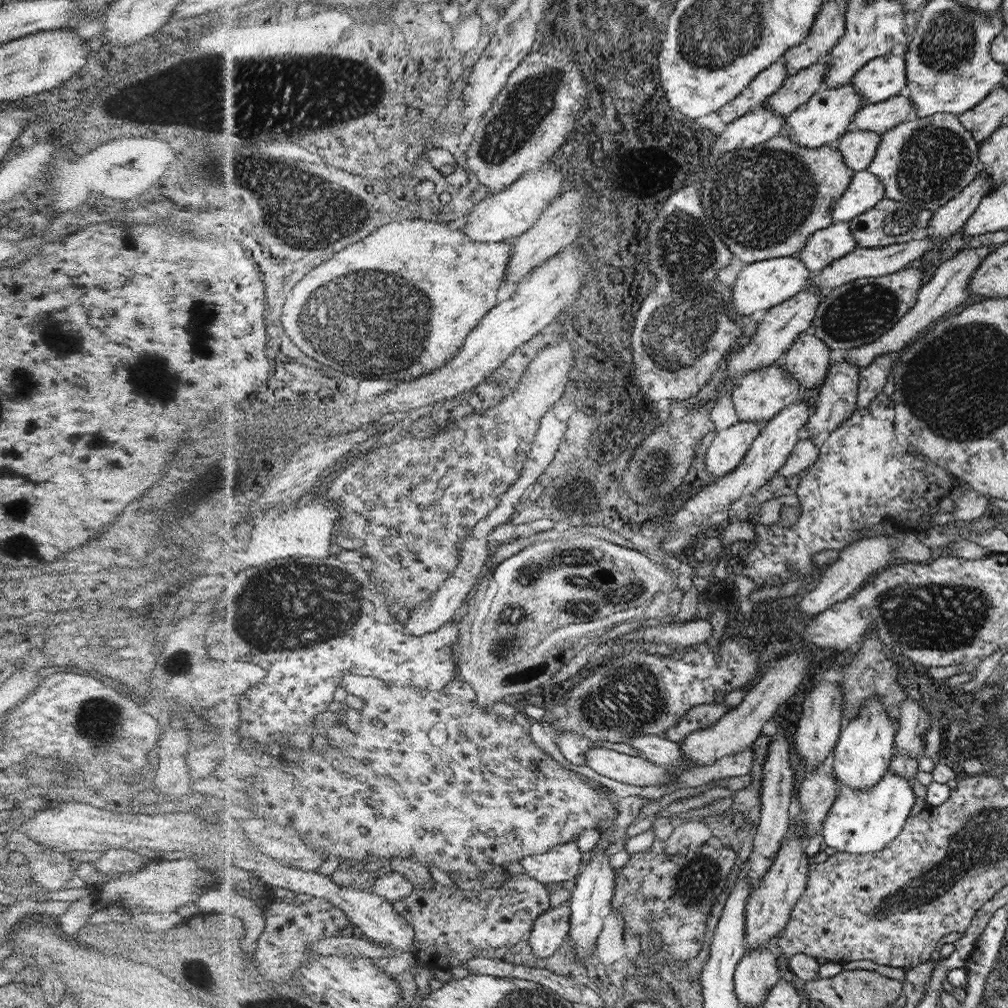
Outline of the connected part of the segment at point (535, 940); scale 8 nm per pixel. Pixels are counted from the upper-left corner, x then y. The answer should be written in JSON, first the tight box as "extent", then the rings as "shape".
{"extent":[529,901,571,958],"shape":[[[566,901],[556,907],[549,907],[535,918],[529,940],[529,944],[533,948],[531,954],[539,958],[549,958],[568,939],[568,930],[571,929],[571,907],[569,903]]]}

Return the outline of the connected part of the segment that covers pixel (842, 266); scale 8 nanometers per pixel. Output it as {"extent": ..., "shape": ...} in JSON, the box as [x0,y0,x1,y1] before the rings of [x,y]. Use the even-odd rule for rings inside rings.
{"extent":[808,237,936,292],"shape":[[[922,237],[915,241],[900,243],[895,245],[883,246],[881,248],[862,248],[854,249],[846,257],[835,260],[832,265],[823,269],[822,273],[811,279],[808,283],[814,285],[820,292],[827,292],[836,289],[839,286],[847,285],[849,282],[859,278],[881,277],[894,274],[896,271],[905,269],[910,262],[924,257],[928,250],[932,250],[936,243],[930,240],[930,237]]]}

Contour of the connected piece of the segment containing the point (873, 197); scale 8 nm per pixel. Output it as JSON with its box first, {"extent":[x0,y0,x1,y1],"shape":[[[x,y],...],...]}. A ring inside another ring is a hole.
{"extent":[832,170,886,222],"shape":[[[867,170],[855,172],[847,193],[832,209],[834,222],[849,222],[859,214],[875,209],[885,197],[886,188],[880,182],[880,178],[876,178],[876,174],[870,174]]]}

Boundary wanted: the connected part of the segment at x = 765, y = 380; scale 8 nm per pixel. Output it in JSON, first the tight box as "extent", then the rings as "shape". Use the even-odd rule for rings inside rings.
{"extent":[730,361,801,422],"shape":[[[781,361],[746,374],[740,378],[737,386],[730,393],[736,414],[739,420],[744,422],[768,421],[801,396],[799,382],[787,373]]]}

